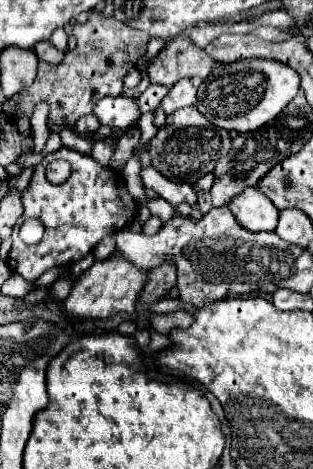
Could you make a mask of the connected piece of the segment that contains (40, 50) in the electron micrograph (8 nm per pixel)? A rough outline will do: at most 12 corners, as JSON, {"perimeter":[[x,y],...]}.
{"perimeter":[[49,41],[37,43],[33,51],[41,61],[61,63],[63,51]]}

